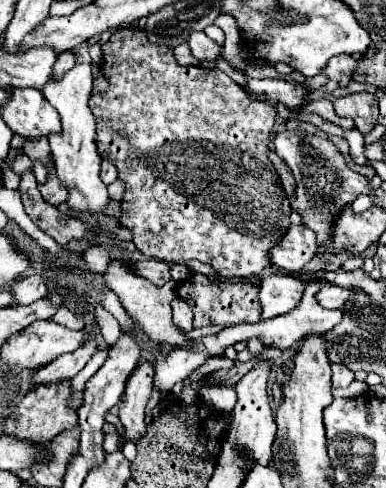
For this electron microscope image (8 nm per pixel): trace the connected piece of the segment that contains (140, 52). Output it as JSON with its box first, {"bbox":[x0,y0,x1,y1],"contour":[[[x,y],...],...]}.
{"bbox":[90,28,290,278],"contour":[[[120,28],[116,30],[108,42],[102,44],[102,66],[100,74],[108,78],[108,90],[98,92],[92,90],[90,96],[90,110],[96,118],[96,140],[98,140],[98,152],[104,160],[114,162],[118,168],[118,178],[126,184],[124,196],[120,200],[120,226],[128,228],[132,232],[132,242],[136,248],[154,260],[160,262],[184,262],[184,260],[200,260],[204,264],[210,264],[222,278],[248,278],[262,272],[264,266],[270,264],[268,250],[282,238],[282,234],[290,226],[290,198],[286,196],[278,172],[274,170],[272,162],[268,160],[270,154],[270,136],[274,128],[276,108],[268,102],[250,102],[236,82],[232,82],[222,70],[202,70],[198,66],[180,66],[166,46],[154,46],[148,42],[146,32],[138,28]]]}

